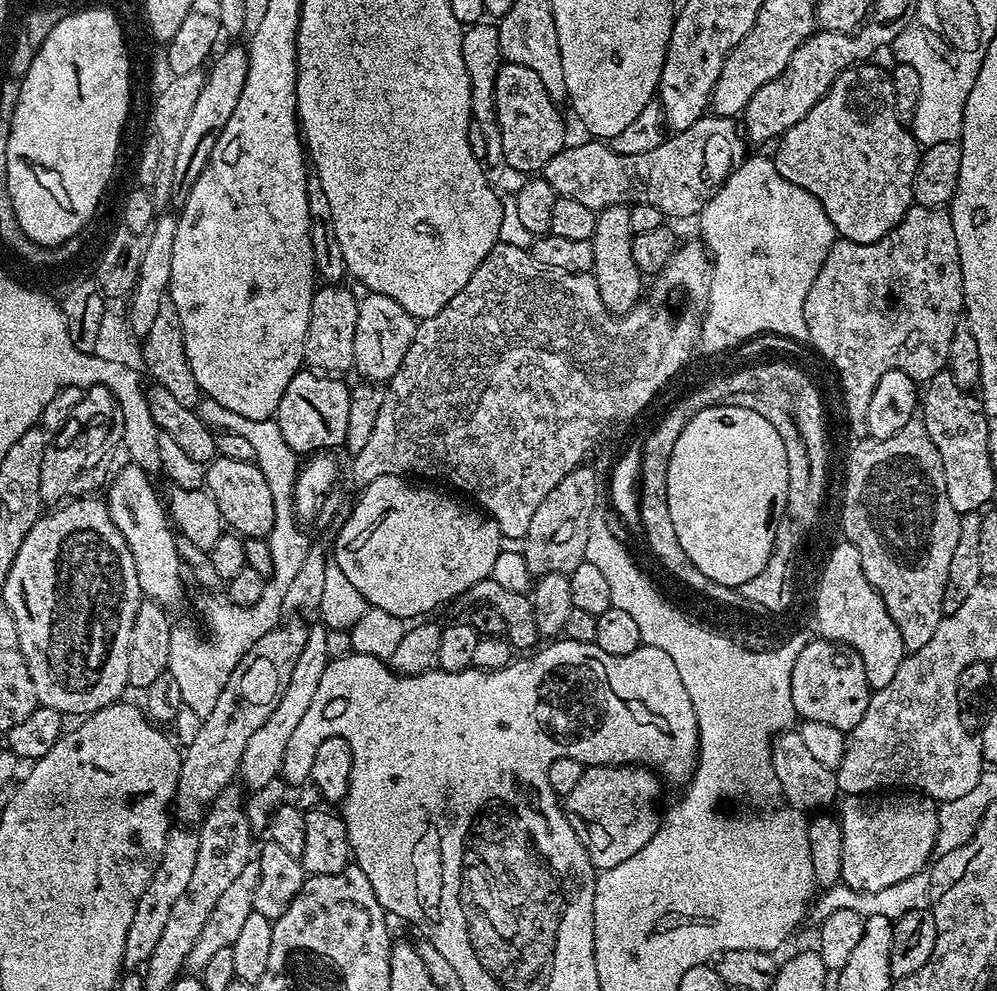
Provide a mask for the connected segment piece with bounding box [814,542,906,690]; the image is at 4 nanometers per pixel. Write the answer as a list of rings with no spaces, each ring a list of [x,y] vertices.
[[[840,542],[840,545],[833,547],[828,553],[828,565],[826,575],[822,581],[815,585],[816,590],[816,618],[815,627],[819,635],[825,640],[832,640],[835,644],[844,644],[847,648],[852,648],[862,658],[862,666],[866,666],[866,682],[869,689],[885,688],[894,678],[898,671],[899,664],[905,658],[904,643],[902,634],[898,634],[898,626],[894,626],[894,618],[886,610],[882,598],[866,582],[866,574],[862,570],[862,558],[860,551],[853,544]]]

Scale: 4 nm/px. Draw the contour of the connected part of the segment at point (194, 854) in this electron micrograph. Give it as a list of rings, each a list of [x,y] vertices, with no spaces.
[[[188,826],[169,827],[166,846],[162,846],[162,854],[158,866],[152,872],[146,890],[142,890],[142,898],[138,898],[138,906],[134,910],[134,918],[130,918],[130,930],[126,930],[126,946],[124,947],[123,967],[128,970],[140,970],[148,963],[154,949],[170,918],[170,909],[174,902],[182,898],[186,885],[194,875],[194,866],[198,862],[199,831]]]

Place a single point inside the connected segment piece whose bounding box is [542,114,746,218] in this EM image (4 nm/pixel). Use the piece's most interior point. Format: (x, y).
(680, 176)

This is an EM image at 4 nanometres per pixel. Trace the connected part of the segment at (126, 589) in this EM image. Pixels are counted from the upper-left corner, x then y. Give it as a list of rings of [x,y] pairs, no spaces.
[[[81,498],[67,501],[49,514],[41,515],[38,522],[26,534],[26,542],[22,542],[22,550],[18,550],[18,558],[14,558],[14,566],[10,566],[10,574],[6,578],[6,586],[2,589],[3,607],[14,618],[14,626],[18,626],[18,642],[22,654],[26,658],[26,666],[30,670],[30,678],[34,682],[37,701],[45,708],[53,708],[69,717],[83,718],[106,706],[117,703],[120,696],[128,688],[128,671],[130,670],[130,634],[134,634],[134,614],[138,614],[138,606],[142,593],[138,586],[138,570],[134,566],[134,554],[130,546],[126,546],[126,538],[114,526],[108,513],[108,505],[100,498]]]

